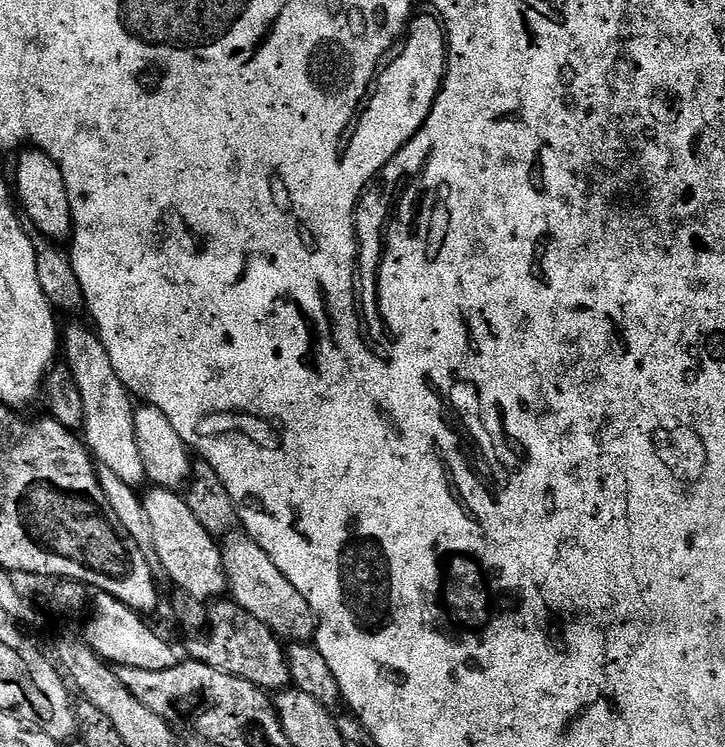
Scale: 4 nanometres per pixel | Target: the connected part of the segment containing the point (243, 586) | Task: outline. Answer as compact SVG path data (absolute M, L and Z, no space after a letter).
M250 538L236 540L233 544L224 544L224 577L228 579L227 591L231 599L242 606L244 612L250 613L258 622L262 622L277 637L288 642L308 642L313 639L316 631L316 617L308 609L308 603L290 586L290 582L274 566L274 562Z

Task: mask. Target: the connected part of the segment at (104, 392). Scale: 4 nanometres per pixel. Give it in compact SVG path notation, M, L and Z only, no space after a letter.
M72 324L62 332L62 360L74 378L78 394L82 396L82 440L95 463L102 464L100 466L112 471L126 484L139 486L145 483L142 454L138 454L138 442L134 438L134 400L118 374L114 374L106 346L102 346L99 336L91 327Z

